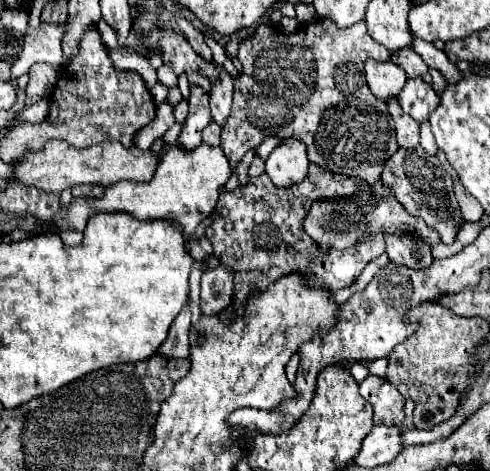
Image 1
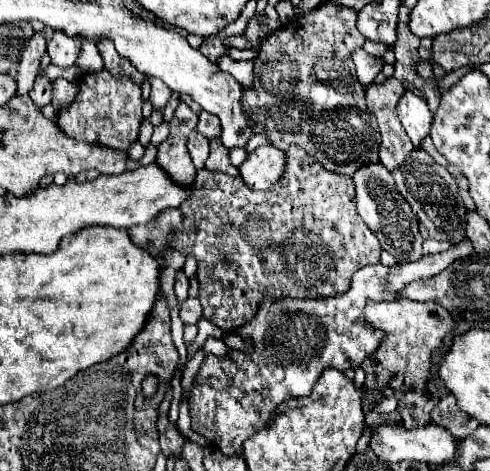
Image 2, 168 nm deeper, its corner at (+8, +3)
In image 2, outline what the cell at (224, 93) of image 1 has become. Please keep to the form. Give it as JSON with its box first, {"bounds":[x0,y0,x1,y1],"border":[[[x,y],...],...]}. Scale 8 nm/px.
{"bounds":[196,111,220,141],"border":[[[202,111],[202,113],[200,113],[200,121],[198,121],[196,131],[202,133],[208,141],[218,139],[218,137],[220,137],[220,121],[216,121],[212,115],[206,115],[206,113]]]}

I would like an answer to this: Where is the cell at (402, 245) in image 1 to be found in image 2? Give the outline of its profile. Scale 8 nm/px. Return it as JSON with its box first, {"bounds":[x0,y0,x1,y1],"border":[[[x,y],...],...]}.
{"bounds":[352,163,422,263],"border":[[[368,163],[368,165],[362,165],[352,175],[352,181],[356,187],[358,215],[370,227],[370,231],[378,237],[382,249],[394,255],[398,263],[418,261],[422,257],[422,235],[418,231],[418,219],[412,213],[408,201],[396,191],[392,173],[384,169],[380,163]]]}

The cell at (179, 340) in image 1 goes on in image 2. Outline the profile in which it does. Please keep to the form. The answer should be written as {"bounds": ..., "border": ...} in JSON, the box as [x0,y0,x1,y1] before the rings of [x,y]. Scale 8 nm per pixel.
{"bounds":[174,269,188,303],"border":[[[180,269],[178,273],[176,273],[176,283],[174,283],[174,289],[176,289],[176,297],[178,297],[178,301],[182,303],[184,299],[188,299],[188,277],[184,275],[184,271]]]}

